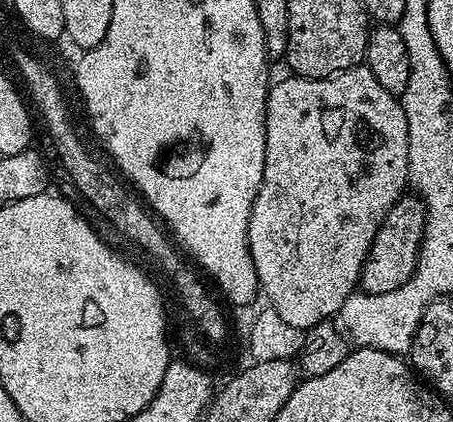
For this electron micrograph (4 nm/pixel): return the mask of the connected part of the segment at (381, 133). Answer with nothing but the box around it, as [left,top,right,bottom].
[249,64,409,331]

